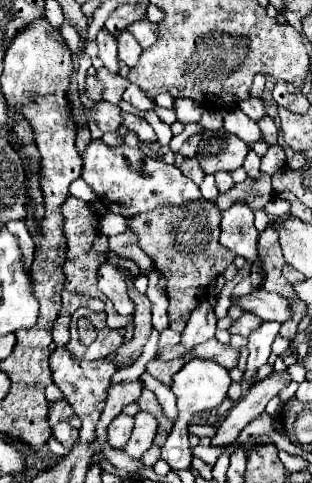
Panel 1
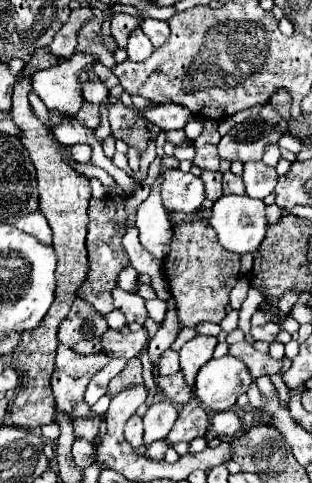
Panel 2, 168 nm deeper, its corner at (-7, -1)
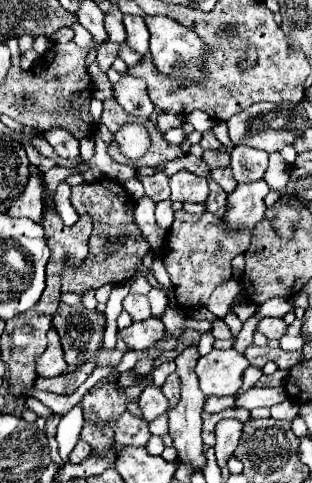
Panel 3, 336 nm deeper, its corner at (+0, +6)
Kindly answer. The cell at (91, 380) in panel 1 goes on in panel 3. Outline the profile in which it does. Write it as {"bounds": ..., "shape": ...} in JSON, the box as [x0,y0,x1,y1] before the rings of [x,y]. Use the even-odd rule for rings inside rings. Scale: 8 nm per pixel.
{"bounds":[36,328,66,376],"shape":[[[50,328],[48,330],[48,346],[46,346],[44,354],[38,358],[36,374],[38,376],[58,376],[58,374],[62,374],[62,370],[66,370],[64,352],[62,352],[60,338],[58,338],[56,330]]]}

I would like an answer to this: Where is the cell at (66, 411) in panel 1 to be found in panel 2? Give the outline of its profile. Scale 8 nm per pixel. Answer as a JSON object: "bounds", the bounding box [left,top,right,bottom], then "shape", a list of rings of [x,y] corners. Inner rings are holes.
{"bounds":[73,417,101,441],"shape":[[[75,417],[75,419],[73,419],[73,431],[75,431],[75,437],[83,437],[83,439],[87,439],[87,441],[95,441],[99,423],[101,423],[101,417],[95,417],[95,419]]]}

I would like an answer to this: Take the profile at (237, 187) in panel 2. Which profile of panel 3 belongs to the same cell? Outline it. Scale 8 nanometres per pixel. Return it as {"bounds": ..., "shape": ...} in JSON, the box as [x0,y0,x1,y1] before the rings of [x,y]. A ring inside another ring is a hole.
{"bounds":[212,168,238,192],"shape":[[[230,168],[212,170],[212,180],[214,180],[214,182],[218,182],[218,184],[222,186],[222,190],[224,190],[224,192],[232,192],[232,190],[238,186],[238,182],[234,180],[234,176],[232,176],[232,170],[230,170]]]}

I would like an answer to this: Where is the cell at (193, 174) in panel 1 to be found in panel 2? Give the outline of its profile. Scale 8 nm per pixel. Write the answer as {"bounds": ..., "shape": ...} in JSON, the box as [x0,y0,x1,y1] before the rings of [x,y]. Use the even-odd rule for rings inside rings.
{"bounds":[201,171,223,199],"shape":[[[203,171],[201,173],[201,179],[205,183],[205,191],[207,191],[207,197],[209,199],[219,199],[223,193],[221,193],[221,173],[219,171]]]}

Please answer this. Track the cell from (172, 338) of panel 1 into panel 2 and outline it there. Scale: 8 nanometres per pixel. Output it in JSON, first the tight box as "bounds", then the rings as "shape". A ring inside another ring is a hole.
{"bounds":[159,349,179,375],"shape":[[[167,349],[161,359],[159,359],[159,373],[161,375],[169,375],[169,373],[177,373],[179,371],[179,353],[173,349]]]}

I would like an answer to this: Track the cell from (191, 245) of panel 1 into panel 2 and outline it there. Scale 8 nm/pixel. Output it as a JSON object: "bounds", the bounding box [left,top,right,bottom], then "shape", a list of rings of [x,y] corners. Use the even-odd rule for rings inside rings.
{"bounds":[163,219,239,327],"shape":[[[203,219],[201,227],[175,227],[171,253],[163,259],[163,273],[171,295],[177,301],[179,327],[197,327],[199,323],[219,323],[227,311],[229,291],[239,277],[239,255],[223,249],[213,227]]]}

